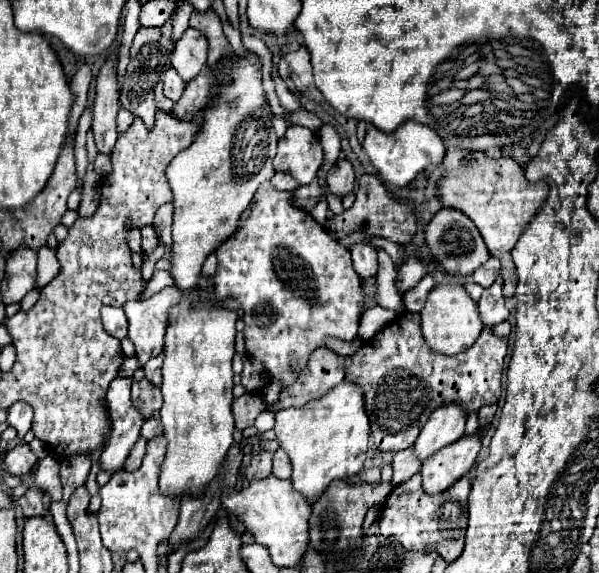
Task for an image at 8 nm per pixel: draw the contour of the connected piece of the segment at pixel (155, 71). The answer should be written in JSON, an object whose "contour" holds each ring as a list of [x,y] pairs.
{"contour":[[[168,21],[164,27],[158,27],[158,29],[138,29],[136,37],[134,37],[134,43],[132,43],[132,61],[128,65],[128,71],[126,71],[126,79],[124,79],[124,87],[122,87],[122,93],[120,93],[120,105],[130,111],[134,117],[142,119],[144,125],[148,129],[154,127],[154,113],[156,113],[156,107],[154,107],[154,85],[160,81],[162,73],[166,71],[166,63],[168,63],[168,47],[170,47],[170,41],[172,39],[172,21]]]}

